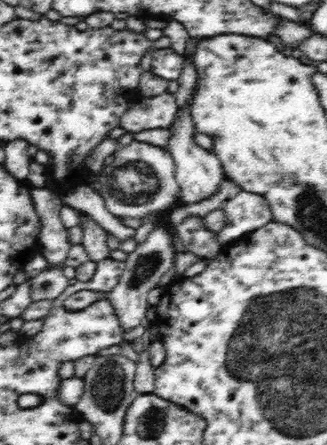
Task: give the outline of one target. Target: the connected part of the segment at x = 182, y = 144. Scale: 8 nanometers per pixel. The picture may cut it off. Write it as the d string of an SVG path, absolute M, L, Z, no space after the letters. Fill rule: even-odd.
M189 97L189 101L178 109L175 120L169 127L169 145L167 149L172 155L175 166L175 177L180 187L180 194L178 199L181 199L184 203L199 203L211 195L217 193L221 181L226 177L224 169L220 159L216 156L215 152L199 147L194 140L194 136L197 133L195 130L195 124L193 124L193 118L191 118L190 103L192 98Z

